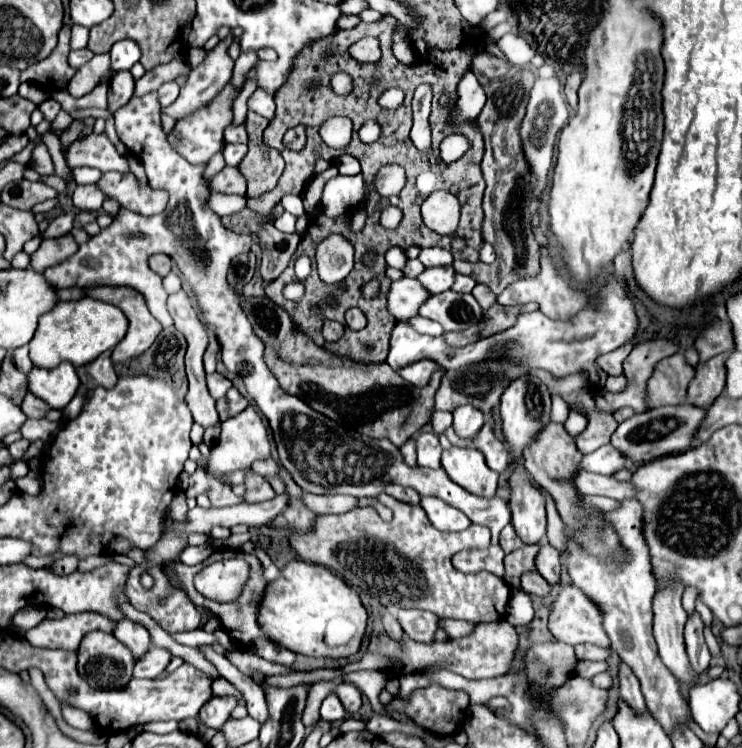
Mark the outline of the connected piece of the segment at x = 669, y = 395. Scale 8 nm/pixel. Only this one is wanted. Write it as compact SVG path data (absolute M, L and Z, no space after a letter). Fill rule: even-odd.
M683 352L657 362L653 372L653 408L685 402L687 386L693 376L695 370L687 364Z

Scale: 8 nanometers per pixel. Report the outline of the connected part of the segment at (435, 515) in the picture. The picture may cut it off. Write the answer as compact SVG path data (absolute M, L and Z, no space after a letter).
M421 496L421 506L427 512L431 524L441 532L465 530L471 524L471 520L461 510L445 504L435 496Z

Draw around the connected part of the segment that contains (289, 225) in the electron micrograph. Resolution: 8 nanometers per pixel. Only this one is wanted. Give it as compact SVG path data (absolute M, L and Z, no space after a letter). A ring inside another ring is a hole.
M285 212L283 216L279 216L275 220L275 228L281 230L281 232L289 232L289 234L295 232L295 224L297 224L297 218L293 214L289 214L289 212Z

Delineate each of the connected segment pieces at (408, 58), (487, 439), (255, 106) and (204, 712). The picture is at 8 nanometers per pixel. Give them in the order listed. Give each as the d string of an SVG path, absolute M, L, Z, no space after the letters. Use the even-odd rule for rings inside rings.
M399 32L395 34L393 50L395 50L395 56L399 56L403 64L405 64L405 62L407 62L407 64L415 64L415 62L417 62L417 54L415 54L415 50L405 42L405 38L403 38Z
M491 420L485 422L485 426L481 428L481 432L477 434L475 438L475 448L481 450L485 454L485 460L487 460L487 466L497 472L497 474L503 474L507 468L509 468L509 452L505 448L505 444L501 440L495 438L493 430L491 430Z
M257 88L257 90L251 94L247 106L249 106L249 110L258 113L263 116L263 118L267 118L267 120L271 120L273 114L275 114L275 100L273 100L273 94L269 94L269 92L261 90L261 88Z
M213 696L201 708L199 718L203 720L205 726L219 730L227 722L227 718L229 718L229 714L233 712L235 706L237 706L237 698L235 696Z

